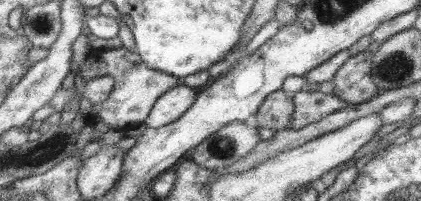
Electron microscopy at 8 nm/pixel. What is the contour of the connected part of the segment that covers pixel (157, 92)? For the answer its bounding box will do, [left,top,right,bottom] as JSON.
[79,46,182,130]

